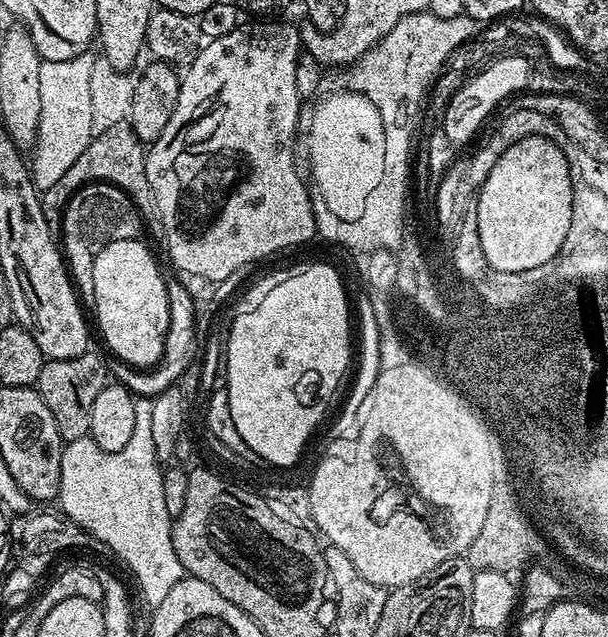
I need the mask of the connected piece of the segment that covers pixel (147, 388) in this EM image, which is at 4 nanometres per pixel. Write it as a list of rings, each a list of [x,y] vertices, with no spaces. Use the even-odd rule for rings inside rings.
[[[167,265],[162,268],[163,282],[166,285],[166,297],[169,299],[169,331],[166,332],[166,345],[163,348],[161,365],[154,369],[140,371],[127,362],[115,359],[108,364],[110,376],[118,383],[126,386],[136,396],[154,397],[163,390],[172,388],[183,373],[192,365],[199,355],[197,347],[197,331],[195,329],[195,309],[197,303],[193,293],[183,285],[183,280],[174,266]]]

